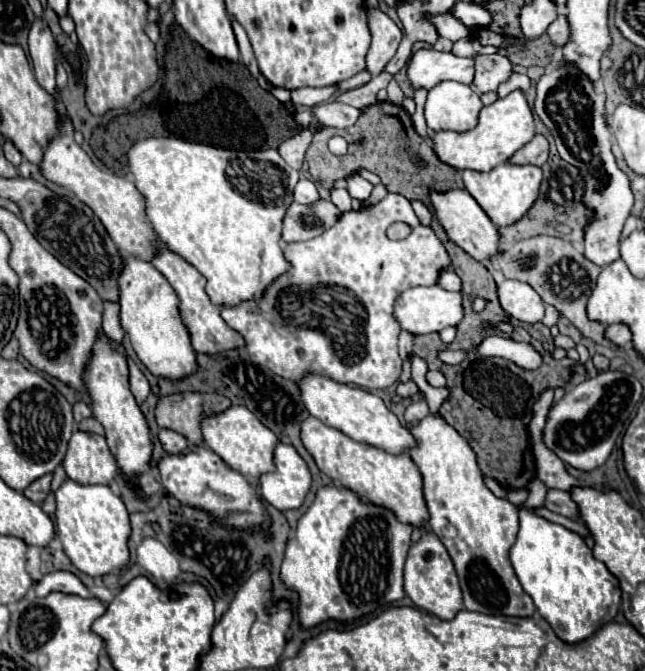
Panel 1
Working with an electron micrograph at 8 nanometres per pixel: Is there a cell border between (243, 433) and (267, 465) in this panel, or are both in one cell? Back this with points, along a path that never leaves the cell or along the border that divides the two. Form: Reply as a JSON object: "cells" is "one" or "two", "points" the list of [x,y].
{"cells":"one","points":[[259,441],[267,464]]}

